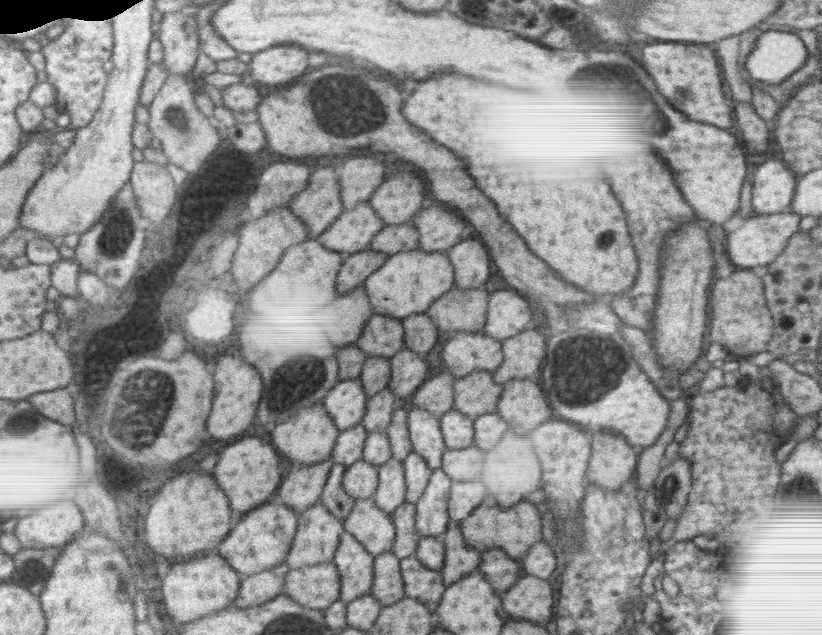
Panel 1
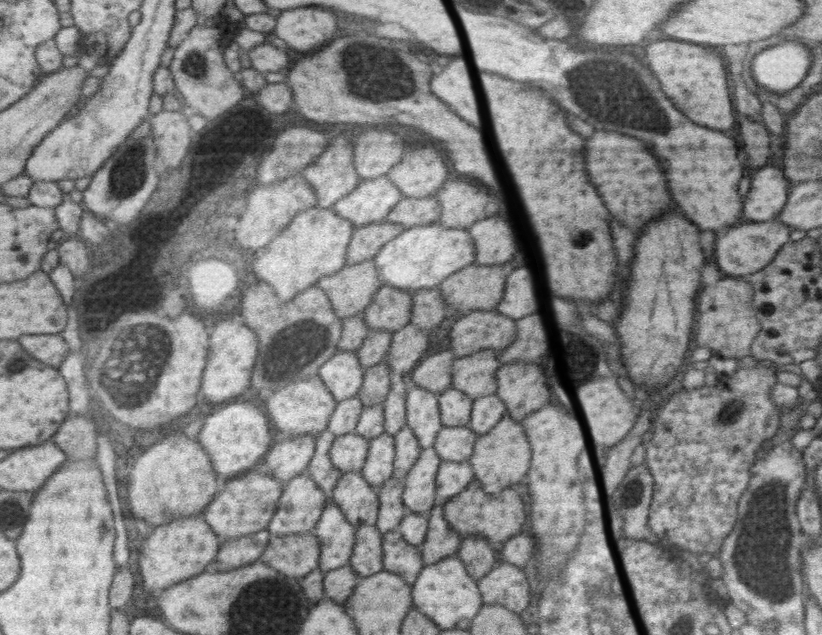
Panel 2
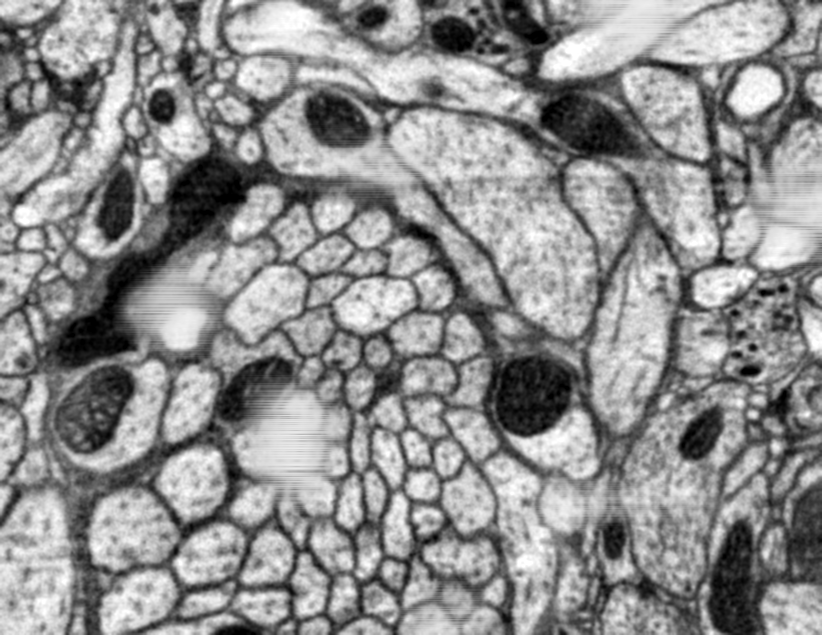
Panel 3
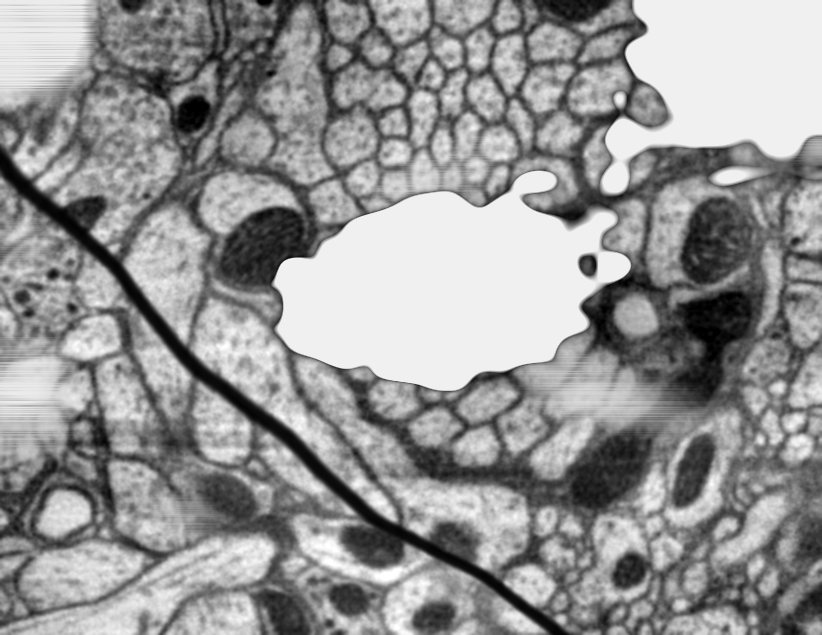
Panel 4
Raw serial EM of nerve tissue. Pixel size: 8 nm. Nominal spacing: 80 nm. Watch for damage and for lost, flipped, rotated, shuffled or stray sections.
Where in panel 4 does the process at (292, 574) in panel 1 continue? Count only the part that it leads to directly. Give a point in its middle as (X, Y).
(550, 42)

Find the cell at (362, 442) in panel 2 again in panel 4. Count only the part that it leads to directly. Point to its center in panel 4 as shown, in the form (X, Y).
(497, 143)

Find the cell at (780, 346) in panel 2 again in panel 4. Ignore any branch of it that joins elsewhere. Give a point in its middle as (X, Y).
(37, 274)

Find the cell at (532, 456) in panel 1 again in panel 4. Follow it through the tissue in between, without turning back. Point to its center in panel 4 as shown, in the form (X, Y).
(350, 139)

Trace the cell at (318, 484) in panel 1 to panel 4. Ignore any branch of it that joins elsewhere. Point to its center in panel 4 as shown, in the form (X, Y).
(556, 134)

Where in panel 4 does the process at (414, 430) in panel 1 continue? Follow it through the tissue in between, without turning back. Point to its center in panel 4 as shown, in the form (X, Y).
(423, 176)

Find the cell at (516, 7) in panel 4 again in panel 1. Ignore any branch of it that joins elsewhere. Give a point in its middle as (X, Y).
(361, 614)

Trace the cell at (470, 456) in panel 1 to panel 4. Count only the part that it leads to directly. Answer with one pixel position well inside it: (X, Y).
(394, 153)

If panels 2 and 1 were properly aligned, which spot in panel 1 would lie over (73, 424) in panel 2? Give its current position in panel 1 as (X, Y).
(85, 478)

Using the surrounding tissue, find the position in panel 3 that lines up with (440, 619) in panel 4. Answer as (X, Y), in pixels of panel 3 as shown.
(364, 22)

